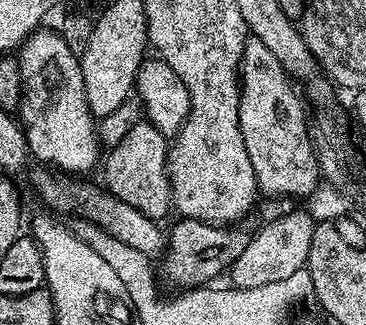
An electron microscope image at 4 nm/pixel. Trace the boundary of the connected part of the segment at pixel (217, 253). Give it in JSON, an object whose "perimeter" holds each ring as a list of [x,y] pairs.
{"perimeter":[[[183,217],[175,222],[174,230],[170,229],[168,233],[160,273],[172,284],[178,285],[174,287],[179,290],[209,286],[213,277],[218,277],[221,273],[223,275],[230,269],[246,247],[248,233],[238,229],[242,227],[216,225],[209,221],[198,221],[195,217]]]}

